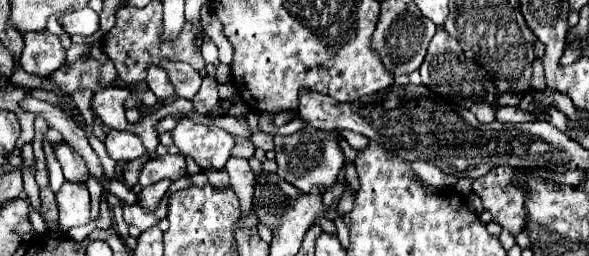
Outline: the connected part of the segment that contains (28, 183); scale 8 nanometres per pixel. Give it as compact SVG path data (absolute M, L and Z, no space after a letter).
M35 166L22 171L24 181L24 192L29 197L31 205L39 212L41 208L39 187L35 181Z

